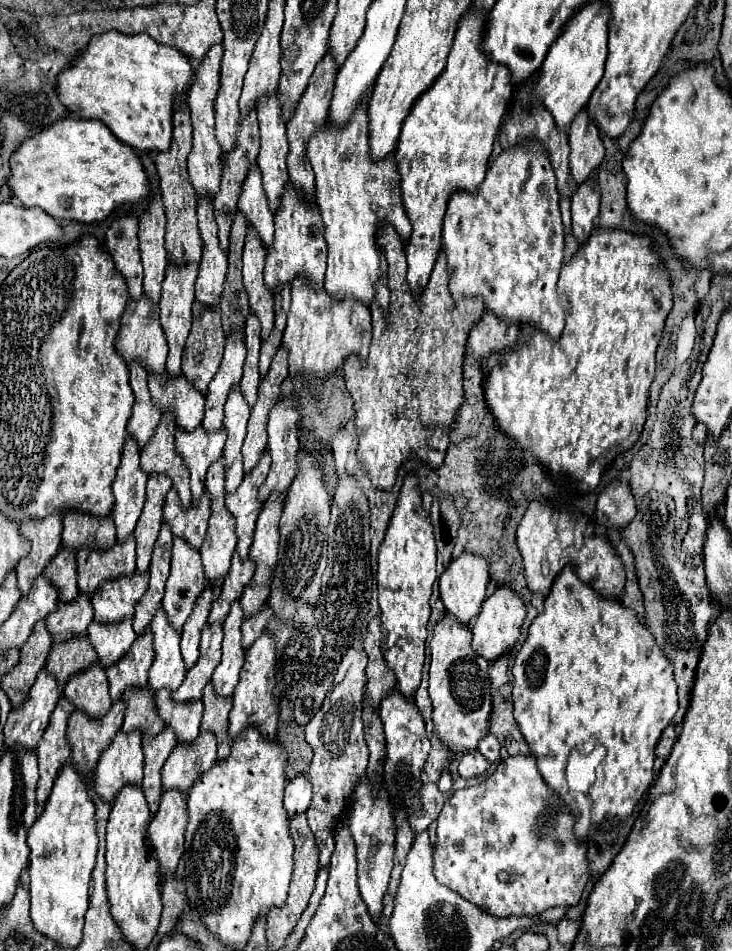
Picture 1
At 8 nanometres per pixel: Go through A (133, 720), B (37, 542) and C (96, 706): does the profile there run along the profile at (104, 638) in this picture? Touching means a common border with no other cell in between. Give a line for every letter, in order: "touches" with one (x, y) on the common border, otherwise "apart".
A: apart
B: apart
C: touches (101, 665)

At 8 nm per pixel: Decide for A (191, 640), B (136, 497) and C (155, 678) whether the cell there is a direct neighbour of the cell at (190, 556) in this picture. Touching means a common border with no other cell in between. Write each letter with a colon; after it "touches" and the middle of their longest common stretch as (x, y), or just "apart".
A: touches (193, 607)
B: apart
C: touches (168, 621)

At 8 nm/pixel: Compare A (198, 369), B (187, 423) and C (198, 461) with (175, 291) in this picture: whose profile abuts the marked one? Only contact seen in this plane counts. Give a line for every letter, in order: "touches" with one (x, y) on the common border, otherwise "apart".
A: touches (187, 337)
B: touches (172, 377)
C: apart

